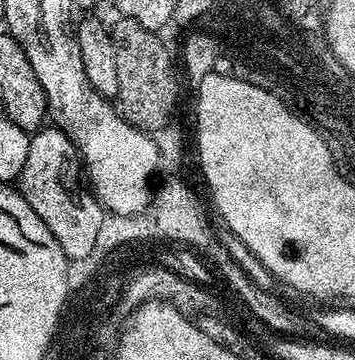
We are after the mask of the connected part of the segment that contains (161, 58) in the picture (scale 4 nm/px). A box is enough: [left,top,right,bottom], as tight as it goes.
[110,17,181,133]

